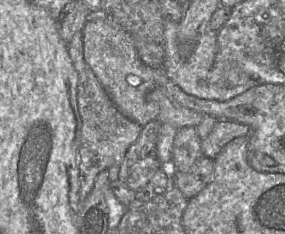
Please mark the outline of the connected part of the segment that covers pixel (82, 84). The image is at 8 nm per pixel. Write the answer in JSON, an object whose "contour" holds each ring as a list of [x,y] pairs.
{"contour":[[[77,32],[67,45],[72,64],[78,73],[77,102],[82,121],[79,146],[80,203],[91,193],[97,175],[104,169],[120,166],[128,148],[138,139],[142,127],[125,117],[113,104],[84,60],[83,33]]]}

